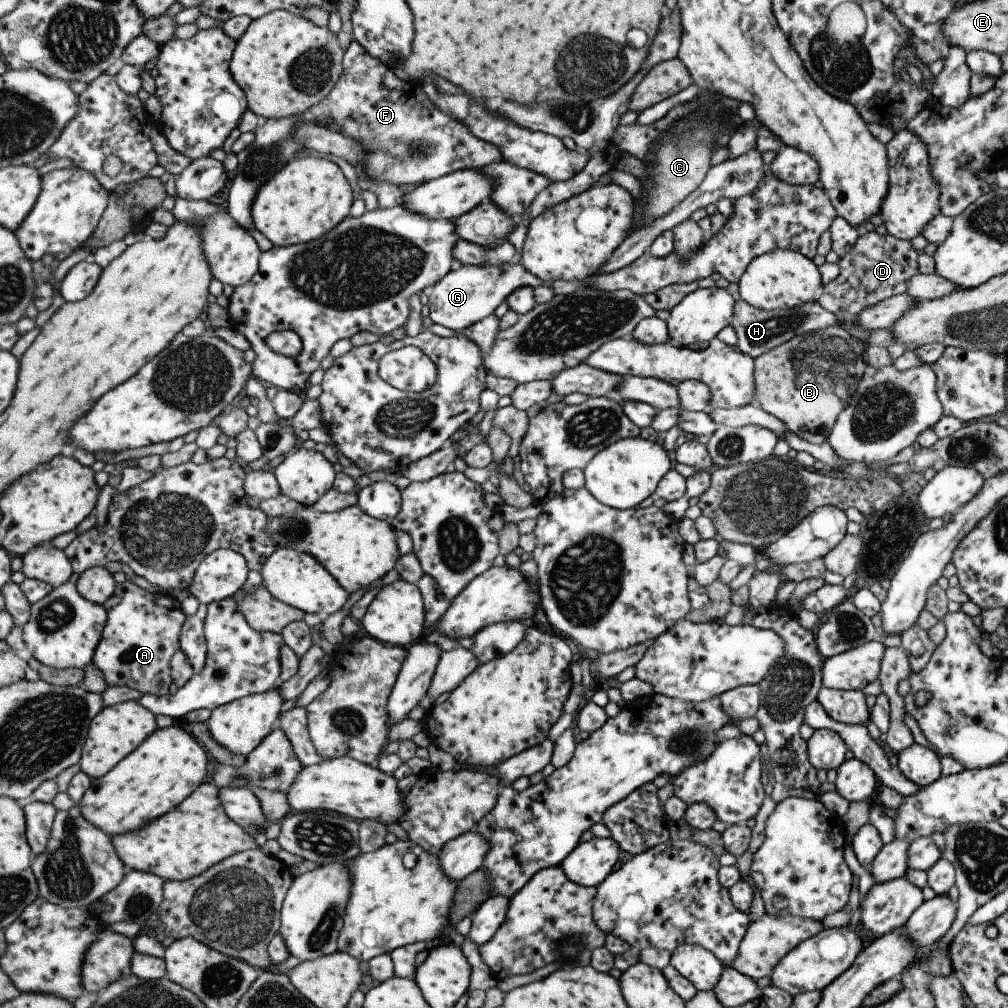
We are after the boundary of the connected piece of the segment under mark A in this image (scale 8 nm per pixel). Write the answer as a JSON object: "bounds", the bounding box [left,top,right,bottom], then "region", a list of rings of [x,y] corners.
{"bounds":[94,581,187,695],"region":[[[125,581],[117,585],[115,592],[104,602],[104,605],[107,609],[107,612],[109,613],[108,621],[106,624],[106,630],[102,636],[102,640],[98,644],[98,648],[95,651],[94,663],[103,671],[103,674],[105,675],[109,686],[117,685],[120,687],[129,687],[132,689],[140,690],[142,693],[147,695],[169,695],[169,688],[171,688],[171,684],[174,683],[174,680],[172,679],[171,661],[174,658],[175,653],[181,648],[180,638],[184,624],[187,620],[187,617],[185,617],[185,614],[183,614],[183,610],[181,610],[181,603],[179,600],[174,599],[167,593],[149,592],[149,590],[140,588],[133,582]]]}

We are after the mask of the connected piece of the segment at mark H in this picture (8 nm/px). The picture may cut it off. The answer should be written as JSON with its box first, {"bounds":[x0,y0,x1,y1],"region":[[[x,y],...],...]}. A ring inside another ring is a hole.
{"bounds":[729,298,840,359],"region":[[[740,298],[734,302],[732,315],[729,321],[735,332],[736,347],[745,354],[748,354],[752,359],[773,347],[779,346],[781,343],[787,342],[795,335],[824,329],[827,327],[837,326],[840,320],[836,314],[823,308],[817,301],[809,301],[803,304],[798,304],[793,308],[782,308],[764,311],[751,305],[748,305]]]}

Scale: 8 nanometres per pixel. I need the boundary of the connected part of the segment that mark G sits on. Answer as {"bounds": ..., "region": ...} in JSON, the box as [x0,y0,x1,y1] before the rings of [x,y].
{"bounds":[427,260,595,331],"region":[[[517,260],[512,263],[501,265],[461,265],[454,268],[445,278],[442,278],[435,286],[427,292],[429,295],[430,314],[429,319],[433,323],[451,328],[454,331],[462,331],[464,328],[479,322],[485,316],[492,314],[493,310],[505,299],[509,298],[511,292],[519,287],[531,287],[534,289],[539,285],[546,284],[555,295],[568,295],[579,287],[588,286],[595,275],[585,281],[551,281],[544,283],[537,276],[526,271]]]}

